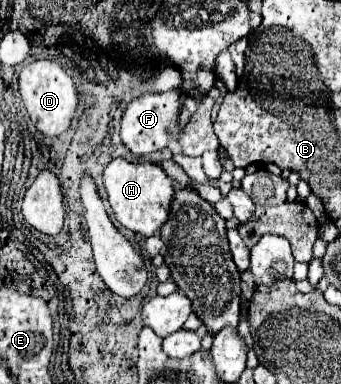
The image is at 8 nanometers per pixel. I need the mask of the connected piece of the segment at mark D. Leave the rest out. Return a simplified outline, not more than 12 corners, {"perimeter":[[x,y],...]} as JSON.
{"perimeter":[[57,62],[19,74],[29,118],[41,134],[69,128],[77,90]]}

